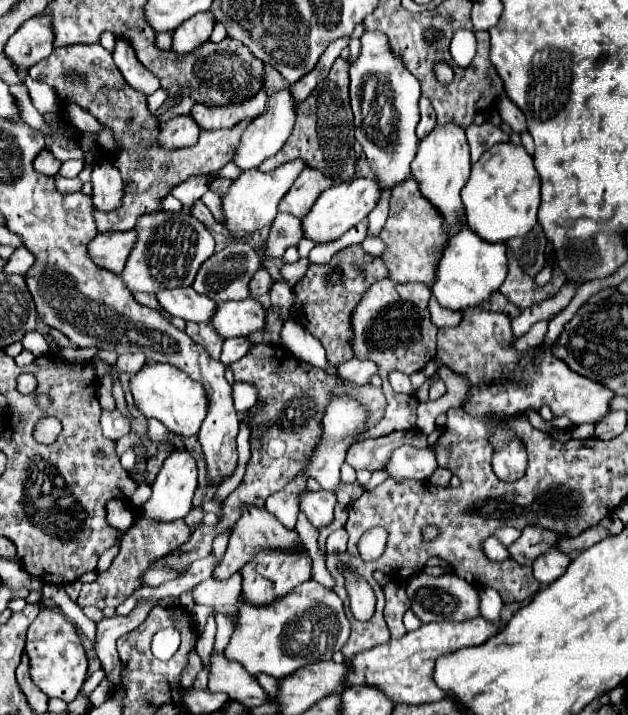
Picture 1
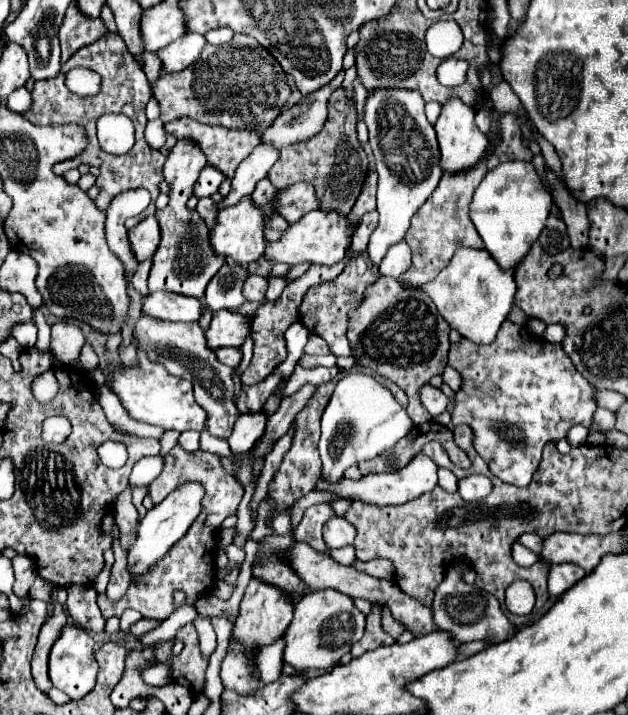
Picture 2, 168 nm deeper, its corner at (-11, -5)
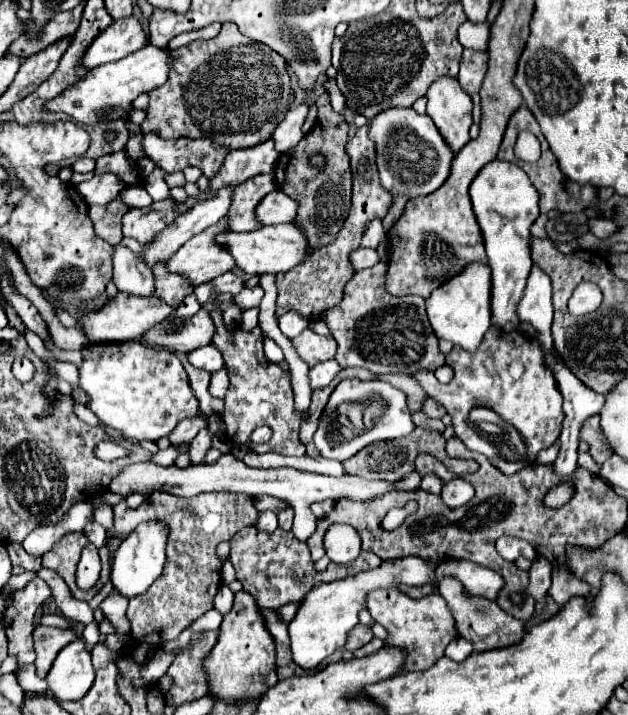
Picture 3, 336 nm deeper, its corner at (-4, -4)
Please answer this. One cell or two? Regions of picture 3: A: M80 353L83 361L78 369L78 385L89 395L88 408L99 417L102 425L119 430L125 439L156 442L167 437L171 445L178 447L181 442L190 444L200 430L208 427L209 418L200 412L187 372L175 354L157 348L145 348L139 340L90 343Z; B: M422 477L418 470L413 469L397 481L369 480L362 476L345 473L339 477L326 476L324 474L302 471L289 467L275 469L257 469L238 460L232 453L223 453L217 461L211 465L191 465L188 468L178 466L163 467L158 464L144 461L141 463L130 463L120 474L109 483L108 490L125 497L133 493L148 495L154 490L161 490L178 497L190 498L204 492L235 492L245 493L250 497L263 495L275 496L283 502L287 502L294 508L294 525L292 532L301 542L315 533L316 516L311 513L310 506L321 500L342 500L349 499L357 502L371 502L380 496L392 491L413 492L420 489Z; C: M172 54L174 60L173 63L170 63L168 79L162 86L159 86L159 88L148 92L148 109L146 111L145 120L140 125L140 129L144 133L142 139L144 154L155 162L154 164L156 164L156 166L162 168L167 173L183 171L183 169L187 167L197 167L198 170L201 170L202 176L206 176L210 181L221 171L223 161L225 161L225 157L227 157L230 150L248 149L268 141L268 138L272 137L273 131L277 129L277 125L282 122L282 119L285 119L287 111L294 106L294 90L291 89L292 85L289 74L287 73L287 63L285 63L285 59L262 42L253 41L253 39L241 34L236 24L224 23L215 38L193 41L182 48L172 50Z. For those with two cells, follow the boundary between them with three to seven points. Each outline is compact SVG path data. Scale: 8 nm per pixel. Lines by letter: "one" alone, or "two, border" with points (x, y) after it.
A: two, border (199, 410), (192, 417), (183, 419), (167, 436)
B: one
C: two, border (144, 134), (155, 132), (166, 138), (207, 136), (230, 149)

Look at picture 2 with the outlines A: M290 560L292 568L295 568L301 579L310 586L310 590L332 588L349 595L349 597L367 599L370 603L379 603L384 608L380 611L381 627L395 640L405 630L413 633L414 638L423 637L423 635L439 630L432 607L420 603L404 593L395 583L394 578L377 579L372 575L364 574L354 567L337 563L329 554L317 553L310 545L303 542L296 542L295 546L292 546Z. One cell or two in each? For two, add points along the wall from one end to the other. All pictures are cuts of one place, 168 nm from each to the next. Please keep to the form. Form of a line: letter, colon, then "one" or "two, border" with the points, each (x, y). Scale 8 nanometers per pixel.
A: two, border (384, 609), (388, 611), (404, 630)

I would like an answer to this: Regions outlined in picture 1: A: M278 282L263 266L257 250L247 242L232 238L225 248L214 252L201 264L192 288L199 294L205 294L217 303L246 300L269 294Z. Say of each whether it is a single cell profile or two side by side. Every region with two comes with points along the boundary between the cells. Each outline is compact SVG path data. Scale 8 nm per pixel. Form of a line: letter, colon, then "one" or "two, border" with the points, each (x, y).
A: two, border (263, 267), (252, 276), (248, 285), (252, 296)

